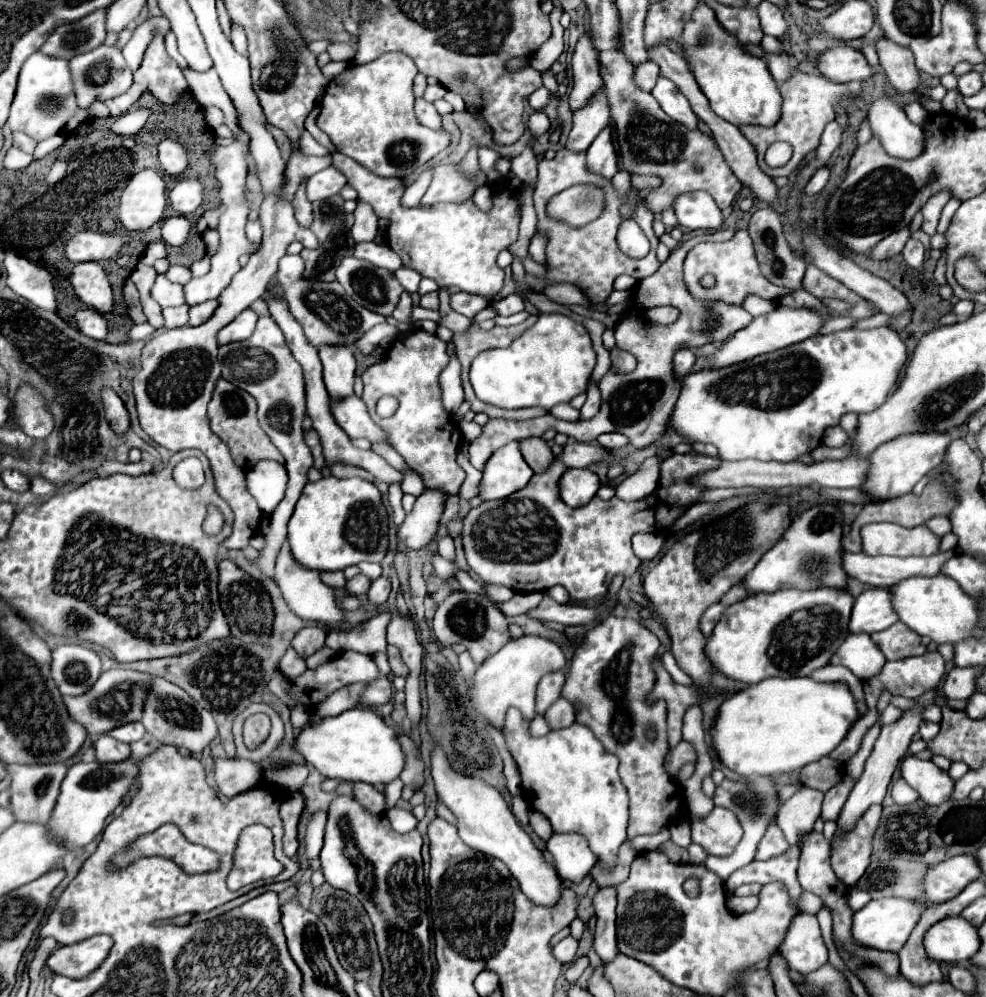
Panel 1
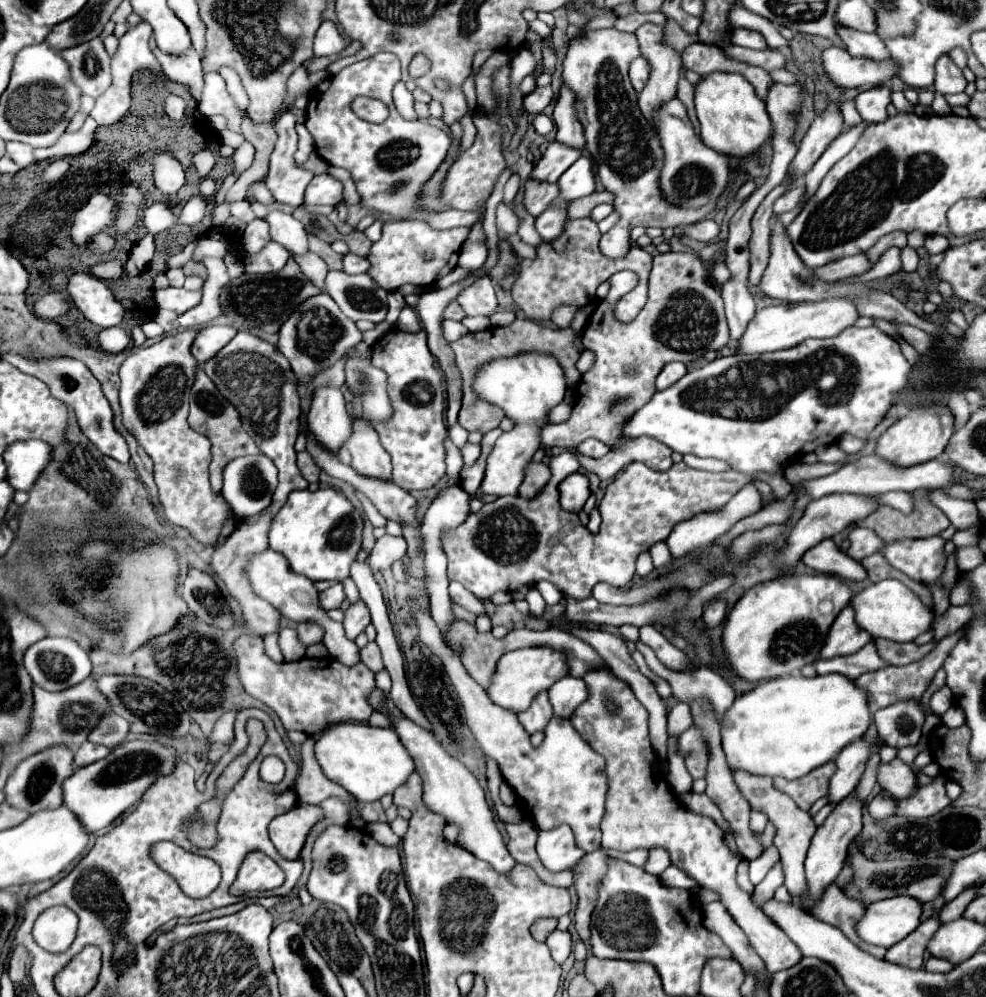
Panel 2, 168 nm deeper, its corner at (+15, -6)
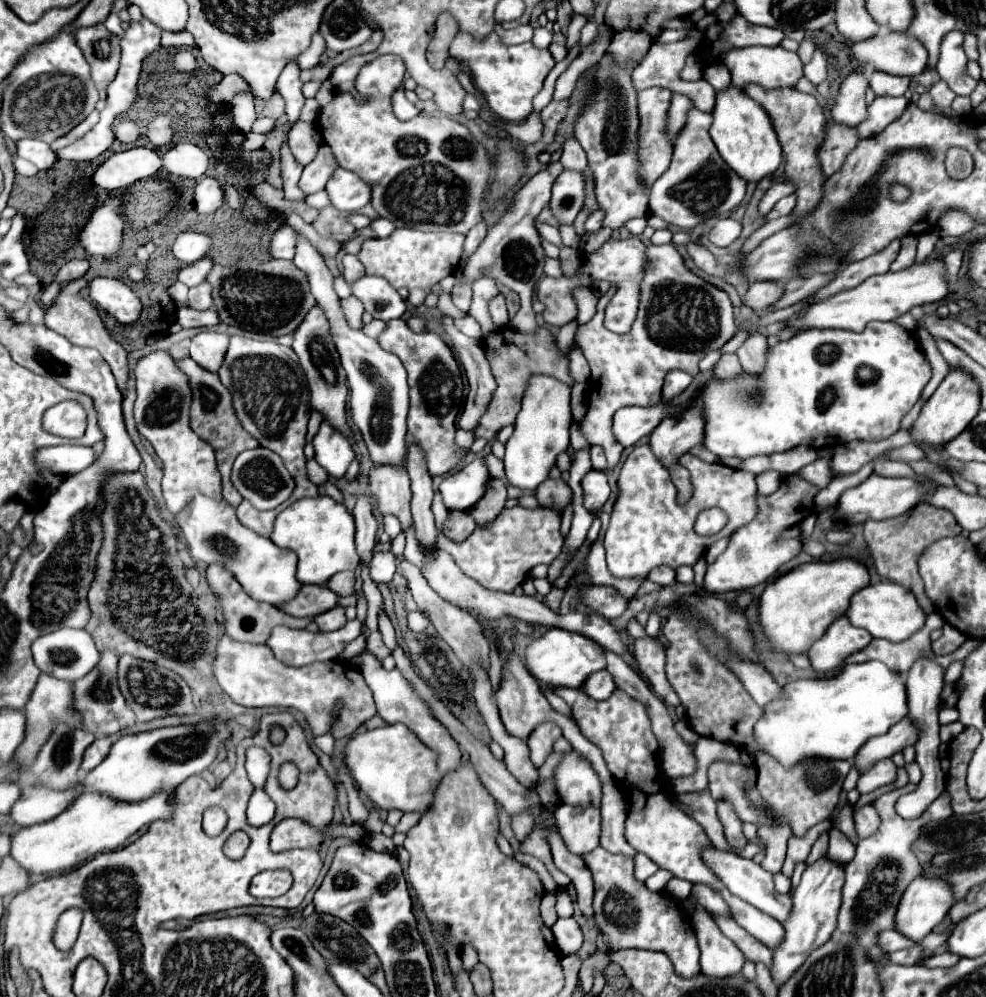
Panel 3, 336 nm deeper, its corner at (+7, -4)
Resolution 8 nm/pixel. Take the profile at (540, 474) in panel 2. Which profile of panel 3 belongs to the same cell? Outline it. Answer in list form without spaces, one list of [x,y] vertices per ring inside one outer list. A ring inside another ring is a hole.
[[[547,479],[537,487],[537,499],[543,507],[563,511],[573,501],[573,491],[563,479]]]

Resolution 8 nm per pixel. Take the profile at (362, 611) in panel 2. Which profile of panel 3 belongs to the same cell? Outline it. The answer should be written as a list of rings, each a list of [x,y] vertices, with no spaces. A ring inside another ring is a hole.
[[[355,619],[355,621],[349,621],[345,627],[337,629],[337,631],[329,631],[329,633],[311,633],[307,629],[291,629],[291,627],[275,627],[267,639],[267,645],[269,649],[273,651],[273,655],[283,661],[285,665],[289,667],[303,667],[303,665],[309,665],[309,663],[315,663],[315,661],[327,661],[327,659],[335,659],[349,641],[353,641],[361,631],[361,621]]]

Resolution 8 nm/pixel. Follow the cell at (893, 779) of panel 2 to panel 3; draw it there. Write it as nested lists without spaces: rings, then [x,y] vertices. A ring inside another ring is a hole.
[[[879,759],[867,771],[861,773],[861,777],[857,781],[857,789],[859,789],[859,793],[871,793],[877,787],[883,787],[883,785],[895,781],[895,777],[897,777],[897,767],[893,765],[893,761]]]

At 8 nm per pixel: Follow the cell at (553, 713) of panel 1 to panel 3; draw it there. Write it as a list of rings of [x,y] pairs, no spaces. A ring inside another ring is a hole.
[[[603,669],[603,671],[593,673],[593,677],[589,677],[589,681],[585,681],[583,689],[593,699],[609,699],[611,693],[617,689],[617,685],[615,685],[613,675],[607,669]]]

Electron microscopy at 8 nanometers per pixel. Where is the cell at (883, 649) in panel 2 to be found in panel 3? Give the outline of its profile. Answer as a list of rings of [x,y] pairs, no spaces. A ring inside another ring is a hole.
[[[943,625],[943,635],[931,643],[931,649],[935,655],[949,655],[953,653],[955,649],[959,649],[965,641],[965,635],[961,631],[957,631],[955,627],[951,625]]]

